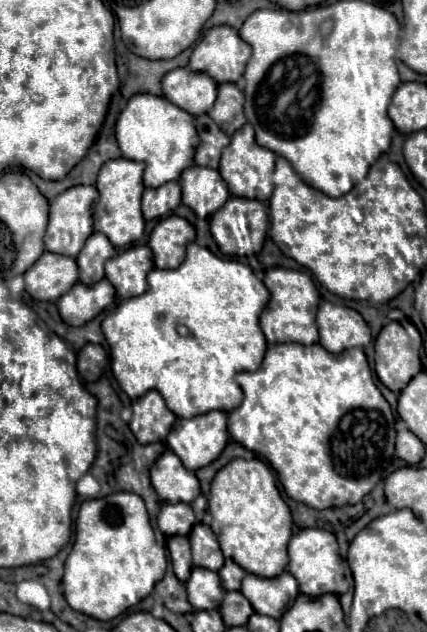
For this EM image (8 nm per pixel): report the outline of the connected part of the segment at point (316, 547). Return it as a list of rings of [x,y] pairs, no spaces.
[[[303,528],[289,540],[289,566],[287,570],[299,580],[299,590],[307,596],[321,596],[321,594],[343,594],[345,582],[339,580],[341,576],[341,556],[339,546],[333,532],[323,528]]]

